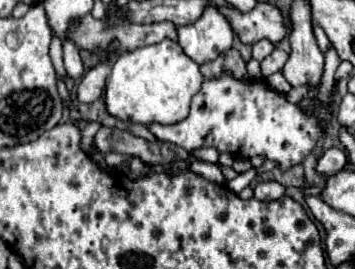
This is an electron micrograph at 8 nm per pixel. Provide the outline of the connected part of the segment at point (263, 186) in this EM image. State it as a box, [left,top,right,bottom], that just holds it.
[254,182,286,202]

